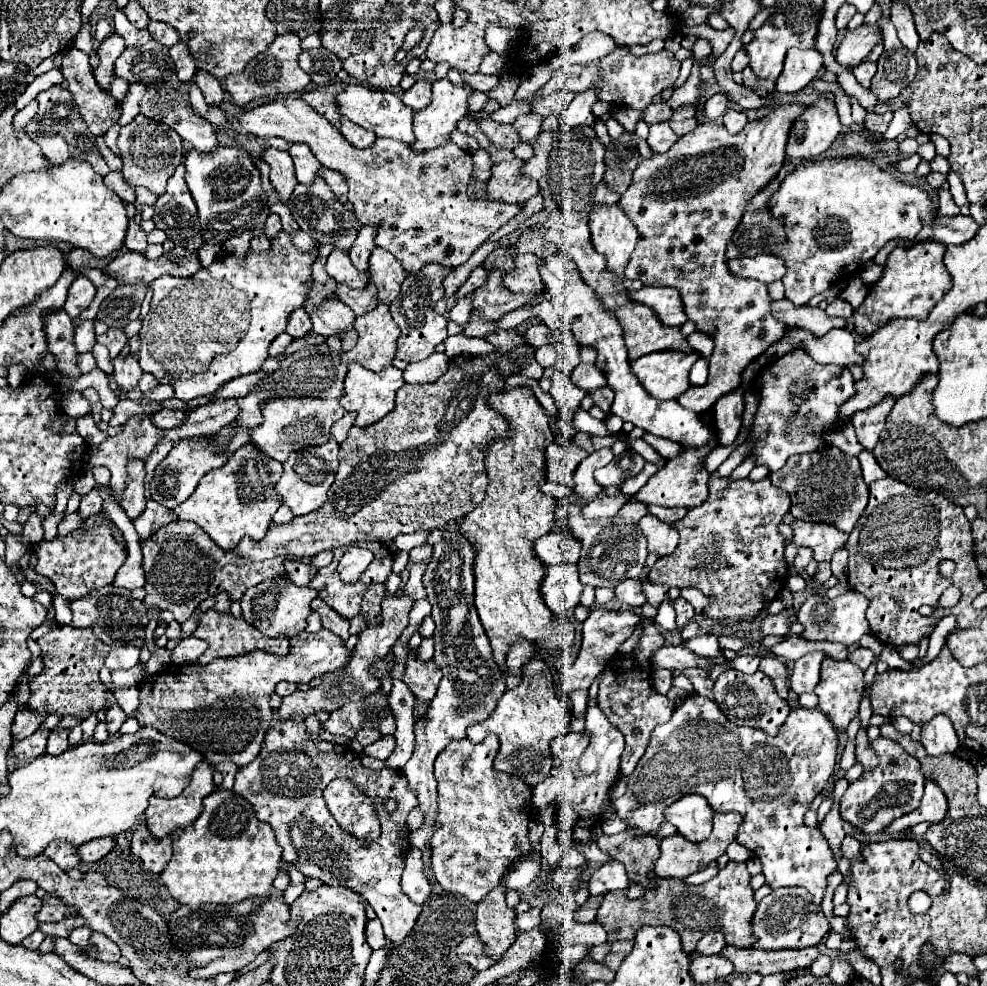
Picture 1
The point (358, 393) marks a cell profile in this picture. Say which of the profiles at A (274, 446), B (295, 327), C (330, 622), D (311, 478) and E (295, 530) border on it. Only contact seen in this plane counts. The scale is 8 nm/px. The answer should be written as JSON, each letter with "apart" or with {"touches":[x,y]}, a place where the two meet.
{"A":{"touches":[341,406]},"B":"apart","C":"apart","D":"apart","E":{"touches":[383,416]}}

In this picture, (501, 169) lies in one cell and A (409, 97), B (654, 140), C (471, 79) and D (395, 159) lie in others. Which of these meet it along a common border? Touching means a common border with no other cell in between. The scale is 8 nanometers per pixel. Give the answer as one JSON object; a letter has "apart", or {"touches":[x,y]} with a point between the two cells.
{"A":"apart","B":"apart","C":"apart","D":{"touches":[501,201]}}

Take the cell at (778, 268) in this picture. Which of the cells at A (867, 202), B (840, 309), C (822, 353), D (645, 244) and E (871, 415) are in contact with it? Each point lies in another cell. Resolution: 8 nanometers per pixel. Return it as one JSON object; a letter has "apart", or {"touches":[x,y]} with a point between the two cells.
{"A":{"touches":[784,263]},"B":"apart","C":"apart","D":{"touches":[744,276]},"E":"apart"}

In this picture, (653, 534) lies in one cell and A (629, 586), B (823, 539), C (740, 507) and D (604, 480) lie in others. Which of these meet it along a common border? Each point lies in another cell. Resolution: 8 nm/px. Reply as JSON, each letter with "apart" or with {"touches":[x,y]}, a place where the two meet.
{"A":"apart","B":"apart","C":{"touches":[677,541]},"D":"apart"}

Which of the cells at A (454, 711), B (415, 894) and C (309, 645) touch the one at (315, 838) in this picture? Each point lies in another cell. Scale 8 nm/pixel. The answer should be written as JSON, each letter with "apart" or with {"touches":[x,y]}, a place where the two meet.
{"A":{"touches":[409,788]},"B":{"touches":[399,881]},"C":{"touches":[260,747]}}

